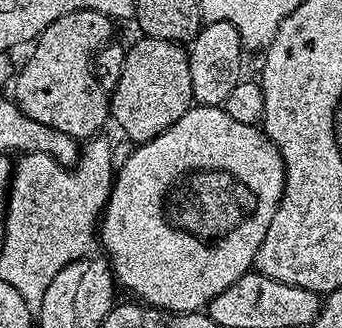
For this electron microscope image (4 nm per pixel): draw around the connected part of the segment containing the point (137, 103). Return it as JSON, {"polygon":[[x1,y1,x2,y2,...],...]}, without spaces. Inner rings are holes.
{"polygon":[[140,37,131,48,126,49,124,69,121,78,109,98,109,112,112,119,121,125,124,134,135,144,156,138,185,115,194,103,194,69,190,53,186,47,169,42,168,39]]}

